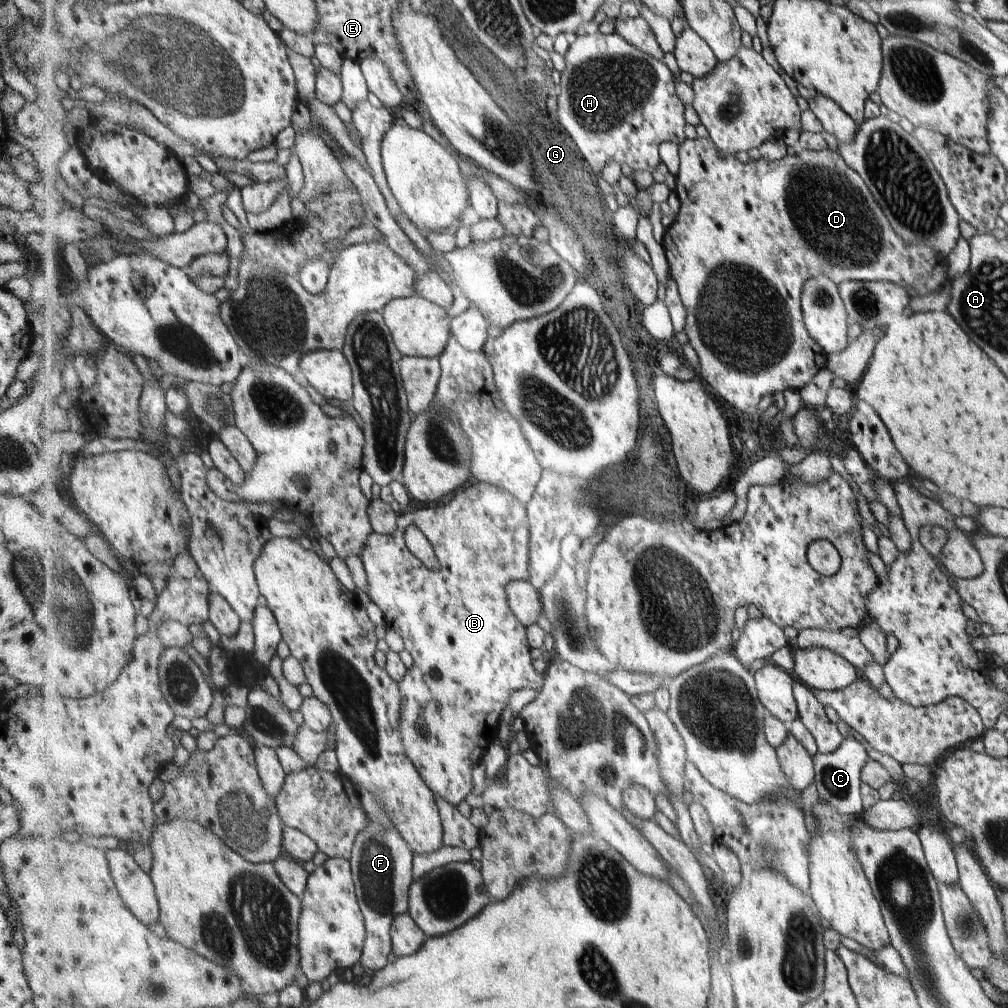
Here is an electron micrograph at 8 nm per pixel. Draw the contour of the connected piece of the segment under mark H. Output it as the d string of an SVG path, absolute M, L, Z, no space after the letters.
M592 33L578 37L564 55L566 67L558 86L558 113L555 119L571 136L592 170L601 172L610 160L627 164L633 171L655 170L661 164L659 146L664 142L685 143L685 104L675 92L677 78L662 60L643 52L620 34Z

